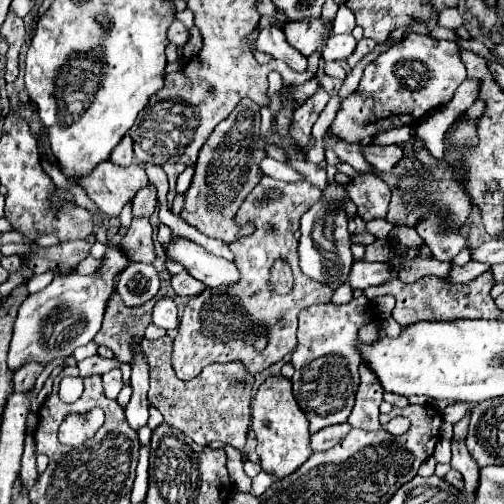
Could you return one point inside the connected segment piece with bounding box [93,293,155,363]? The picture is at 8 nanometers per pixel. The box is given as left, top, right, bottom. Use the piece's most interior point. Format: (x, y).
(120, 322)

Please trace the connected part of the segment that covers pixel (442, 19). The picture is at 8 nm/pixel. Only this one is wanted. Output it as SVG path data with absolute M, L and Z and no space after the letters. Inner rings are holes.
M445 7L441 13L439 13L439 25L447 27L447 29L453 29L453 32L457 31L457 27L463 23L459 11L455 7Z

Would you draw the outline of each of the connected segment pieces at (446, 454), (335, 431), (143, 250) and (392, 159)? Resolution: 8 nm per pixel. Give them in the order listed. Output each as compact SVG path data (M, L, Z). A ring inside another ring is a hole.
M441 439L435 447L435 453L433 453L433 459L437 463L449 463L451 461L451 441L449 439Z
M349 423L343 425L333 425L333 427L325 427L321 429L317 435L311 435L311 449L313 451L327 451L333 445L337 445L341 441L341 437L345 437L353 427L349 427Z
M135 217L129 233L121 241L121 247L133 257L133 261L141 263L153 263L155 261L155 249L153 249L153 225L149 217Z
M367 145L365 157L377 171L389 171L405 157L405 151L401 145Z

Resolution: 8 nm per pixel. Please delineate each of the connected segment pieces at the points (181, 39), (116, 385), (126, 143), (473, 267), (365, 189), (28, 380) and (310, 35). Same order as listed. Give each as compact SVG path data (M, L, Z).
M175 21L171 27L169 27L169 41L177 47L185 47L185 43L189 41L189 31L183 27L181 21Z
M113 369L109 373L103 375L103 385L105 385L105 395L107 397L117 397L121 387L123 387L123 379L121 379L121 369Z
M125 135L119 145L111 153L111 161L117 165L131 165L133 163L133 139Z
M469 261L469 263L467 263L467 265L463 265L463 267L453 265L453 271L451 271L451 275L449 275L447 279L449 279L449 281L453 281L453 283L467 283L467 281L471 281L471 279L479 277L481 273L485 273L487 269L489 269L489 265L485 265L485 263Z
M377 175L357 177L351 185L347 185L347 193L357 205L357 213L365 221L375 217L385 217L391 199L391 189L381 177Z
M27 363L21 369L15 371L13 375L13 387L15 389L31 389L35 385L35 379L39 377L39 373L45 369L47 365L39 365L39 363Z
M309 17L301 21L289 21L285 25L285 35L289 45L295 45L305 55L321 49L331 37L331 25L323 17Z

